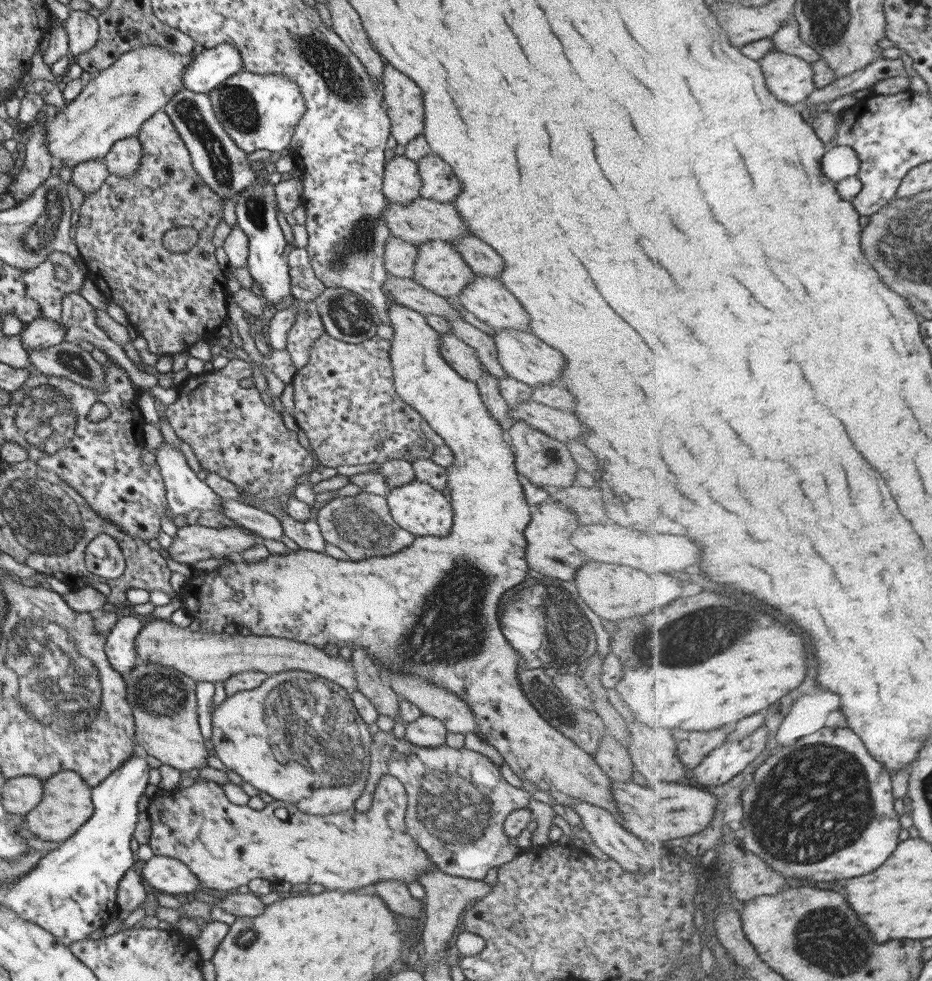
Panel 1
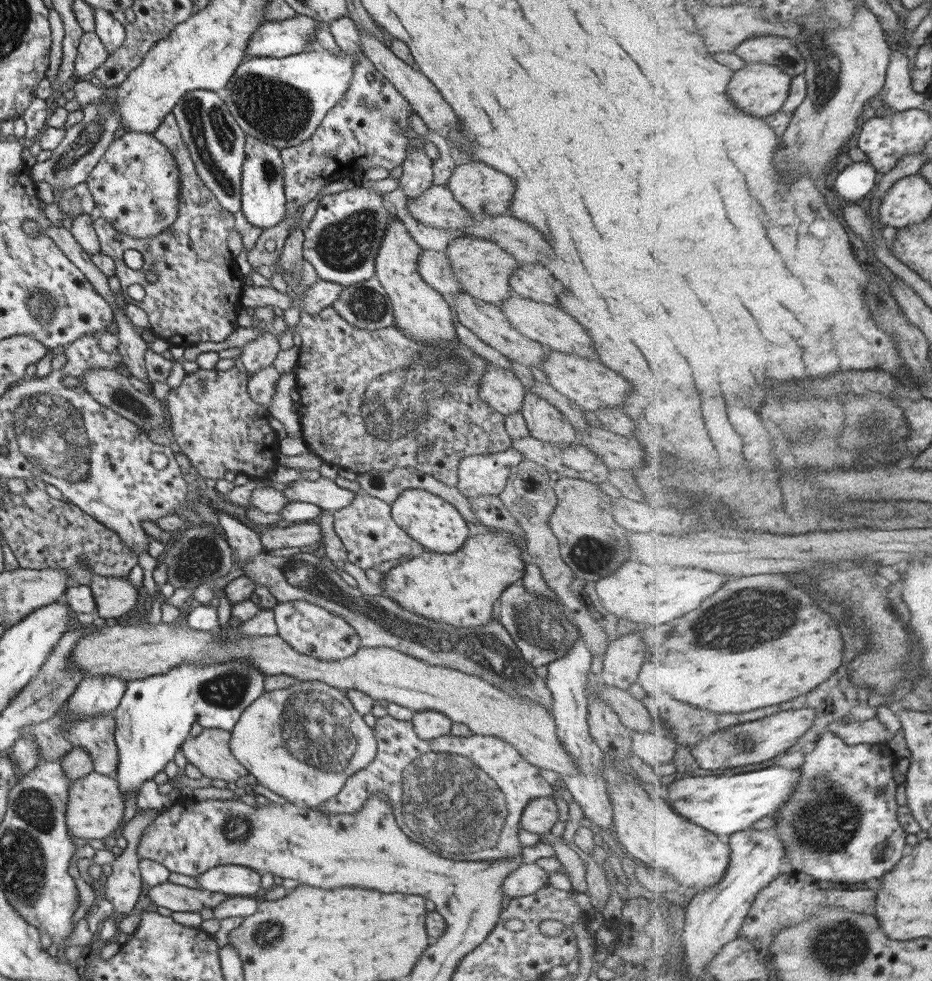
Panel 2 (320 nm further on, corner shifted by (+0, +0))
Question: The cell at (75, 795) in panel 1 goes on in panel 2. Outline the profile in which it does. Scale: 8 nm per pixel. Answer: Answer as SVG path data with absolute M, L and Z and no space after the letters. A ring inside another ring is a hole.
M91 771L85 776L71 781L65 807L65 828L75 838L103 839L119 830L123 817L124 802L118 784L113 776Z

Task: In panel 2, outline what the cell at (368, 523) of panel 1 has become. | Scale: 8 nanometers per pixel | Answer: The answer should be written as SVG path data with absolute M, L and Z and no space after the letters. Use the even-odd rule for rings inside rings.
M359 492L347 506L332 511L332 515L333 530L345 547L347 561L364 571L377 562L395 560L411 552L412 538L392 521L390 505L382 500Z

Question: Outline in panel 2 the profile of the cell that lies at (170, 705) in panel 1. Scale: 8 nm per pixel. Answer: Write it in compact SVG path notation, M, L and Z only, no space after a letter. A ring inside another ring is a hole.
M203 728L199 735L187 737L180 748L188 762L198 768L203 776L211 779L237 782L248 772L231 754L230 734L219 728Z

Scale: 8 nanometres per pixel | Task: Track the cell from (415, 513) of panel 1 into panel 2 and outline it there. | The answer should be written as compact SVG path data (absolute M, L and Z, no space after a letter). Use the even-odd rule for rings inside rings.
M402 490L390 504L390 517L405 534L419 542L425 550L435 551L441 555L451 554L461 548L470 535L459 511L446 500L426 490Z

